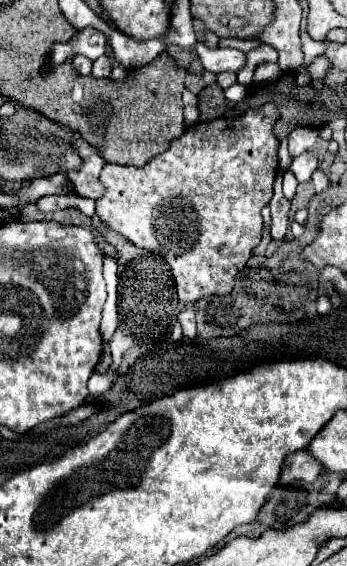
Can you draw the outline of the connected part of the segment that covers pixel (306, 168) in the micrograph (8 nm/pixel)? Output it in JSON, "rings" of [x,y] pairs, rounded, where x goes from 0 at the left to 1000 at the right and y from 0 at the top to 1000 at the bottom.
{"rings":[[[882,267],[882,270],[870,270],[870,274],[859,274],[847,284],[841,284],[841,306],[853,309],[853,316],[865,320],[865,323],[876,323],[876,320],[893,320],[893,313],[899,313],[899,306],[911,302],[911,295],[916,295],[916,277],[899,270],[899,267]]]}

